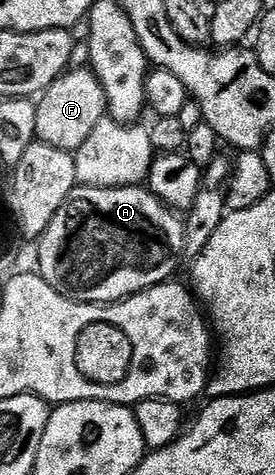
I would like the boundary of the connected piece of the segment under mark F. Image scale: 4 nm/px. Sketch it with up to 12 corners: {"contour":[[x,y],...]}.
{"contour":[[88,68],[36,99],[36,141],[76,152],[109,108]]}

